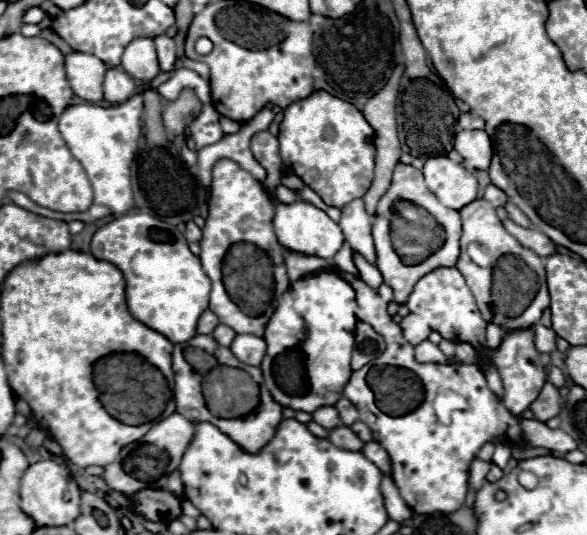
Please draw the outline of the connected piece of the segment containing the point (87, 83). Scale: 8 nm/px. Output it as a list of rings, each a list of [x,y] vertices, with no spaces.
[[[72,51],[64,55],[64,67],[68,83],[76,97],[92,103],[102,101],[102,81],[108,67],[98,57],[90,53]]]

